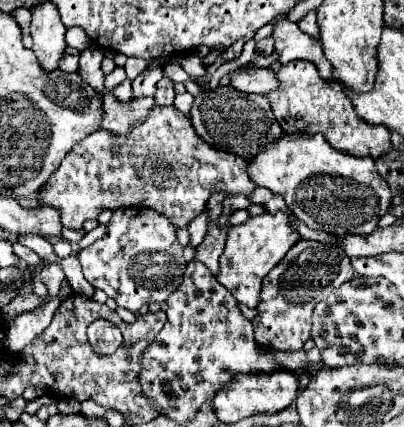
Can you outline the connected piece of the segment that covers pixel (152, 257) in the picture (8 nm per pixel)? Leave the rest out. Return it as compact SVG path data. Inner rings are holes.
M115 209L107 225L107 235L77 251L85 279L105 291L119 307L137 313L145 303L167 301L185 273L183 247L175 237L175 227L153 209Z

